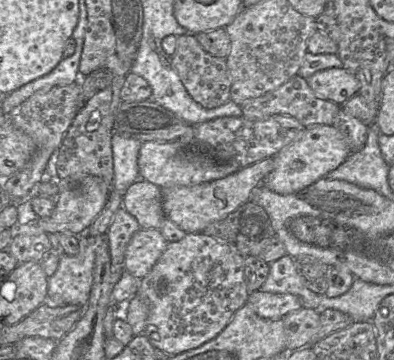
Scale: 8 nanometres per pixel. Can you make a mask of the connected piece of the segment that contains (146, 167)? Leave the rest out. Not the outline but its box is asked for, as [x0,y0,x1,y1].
[138,141,241,189]

